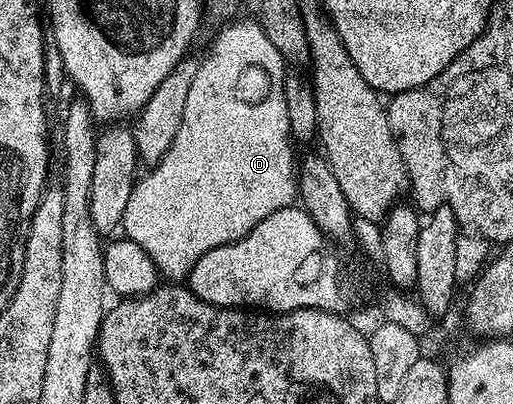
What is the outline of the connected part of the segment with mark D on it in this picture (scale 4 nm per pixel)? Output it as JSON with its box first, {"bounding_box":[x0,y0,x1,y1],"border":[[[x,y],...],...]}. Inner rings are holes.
{"bounding_box":[121,21,298,280],"border":[[[231,21],[219,29],[223,30],[219,32],[218,39],[215,40],[214,47],[210,50],[210,55],[204,60],[201,59],[196,77],[192,80],[192,88],[188,88],[188,101],[184,103],[184,120],[180,124],[180,132],[176,132],[176,140],[172,140],[172,148],[168,148],[168,152],[163,158],[149,172],[146,172],[150,174],[144,175],[145,173],[143,173],[135,181],[132,196],[128,196],[128,208],[124,212],[121,229],[124,231],[125,237],[140,244],[140,248],[144,248],[146,255],[154,261],[154,267],[158,269],[159,275],[166,280],[185,279],[189,275],[190,269],[196,264],[196,260],[200,260],[200,256],[204,256],[204,252],[212,252],[212,248],[246,237],[248,232],[252,232],[252,228],[256,228],[256,224],[260,224],[260,220],[264,220],[264,216],[285,206],[295,205],[298,198],[296,157],[294,158],[293,152],[290,151],[292,139],[288,112],[284,104],[284,80],[288,73],[288,63],[280,56],[280,52],[272,44],[272,40],[268,40],[268,36],[264,36],[258,22],[238,21]]]}

